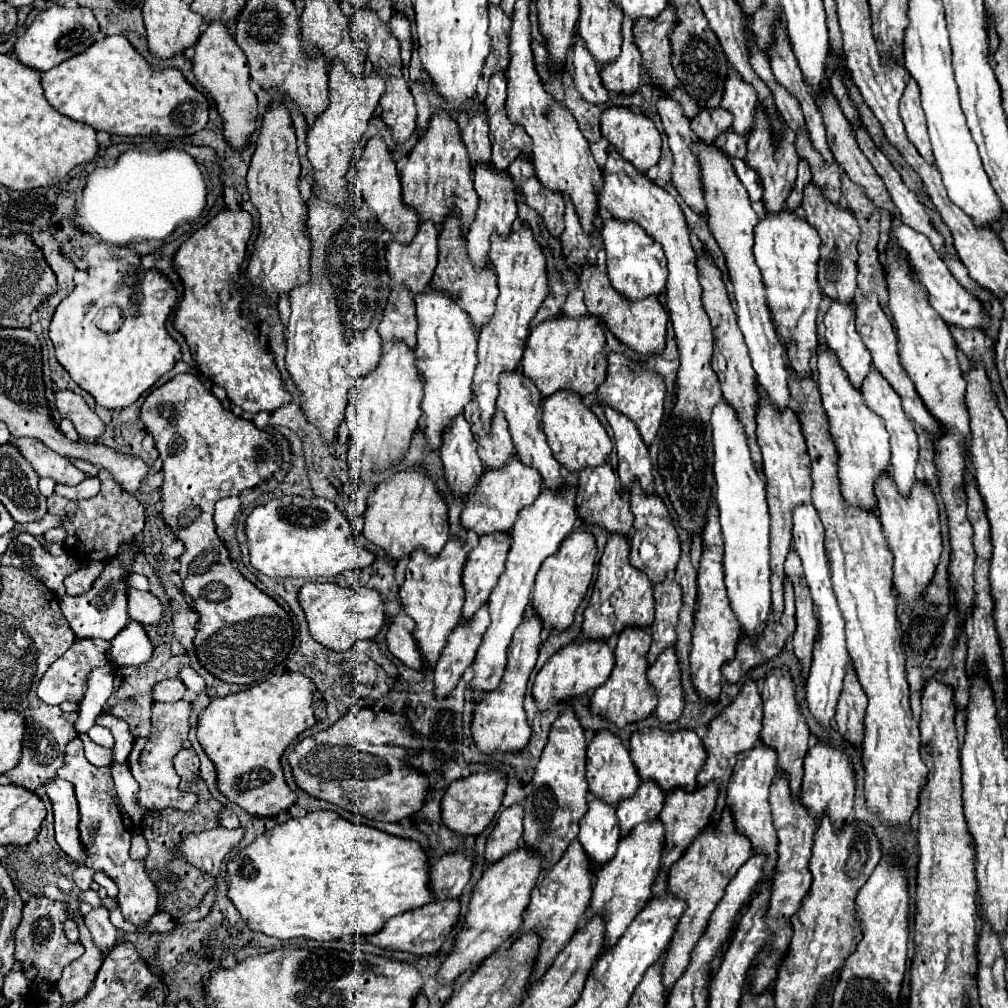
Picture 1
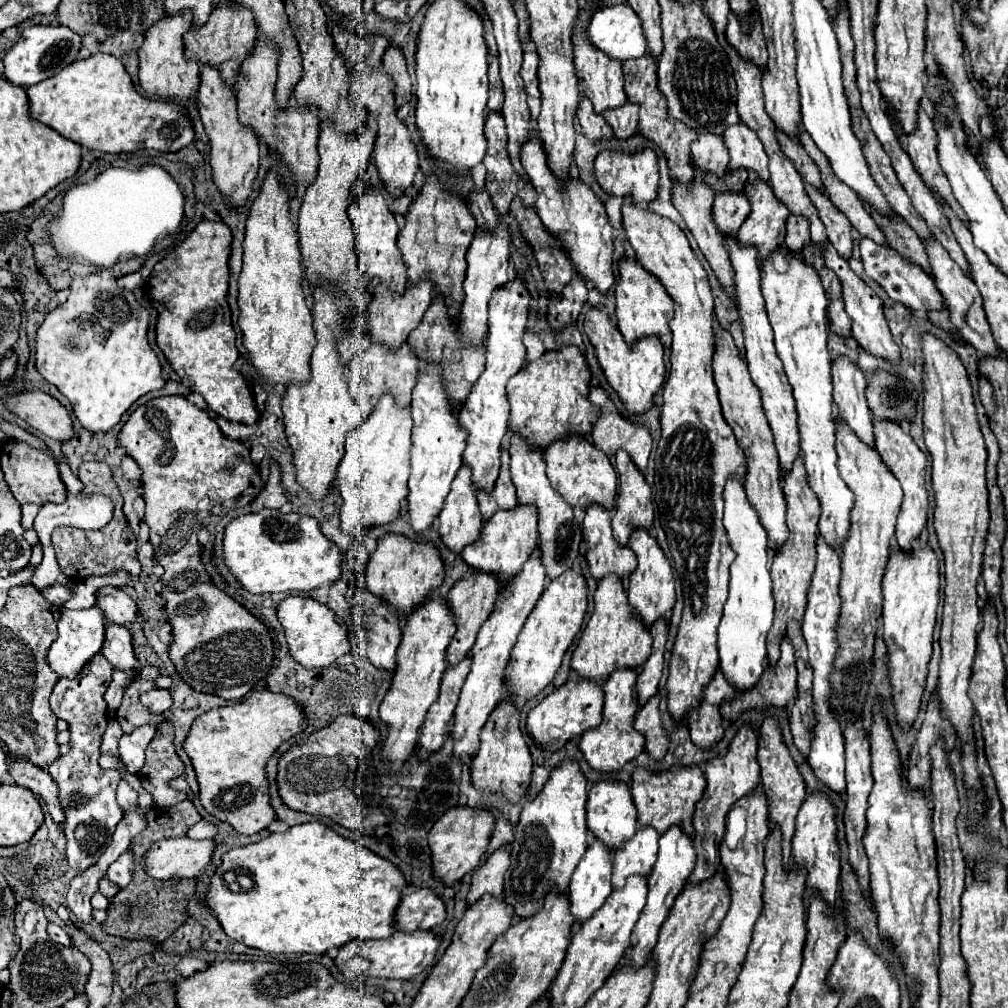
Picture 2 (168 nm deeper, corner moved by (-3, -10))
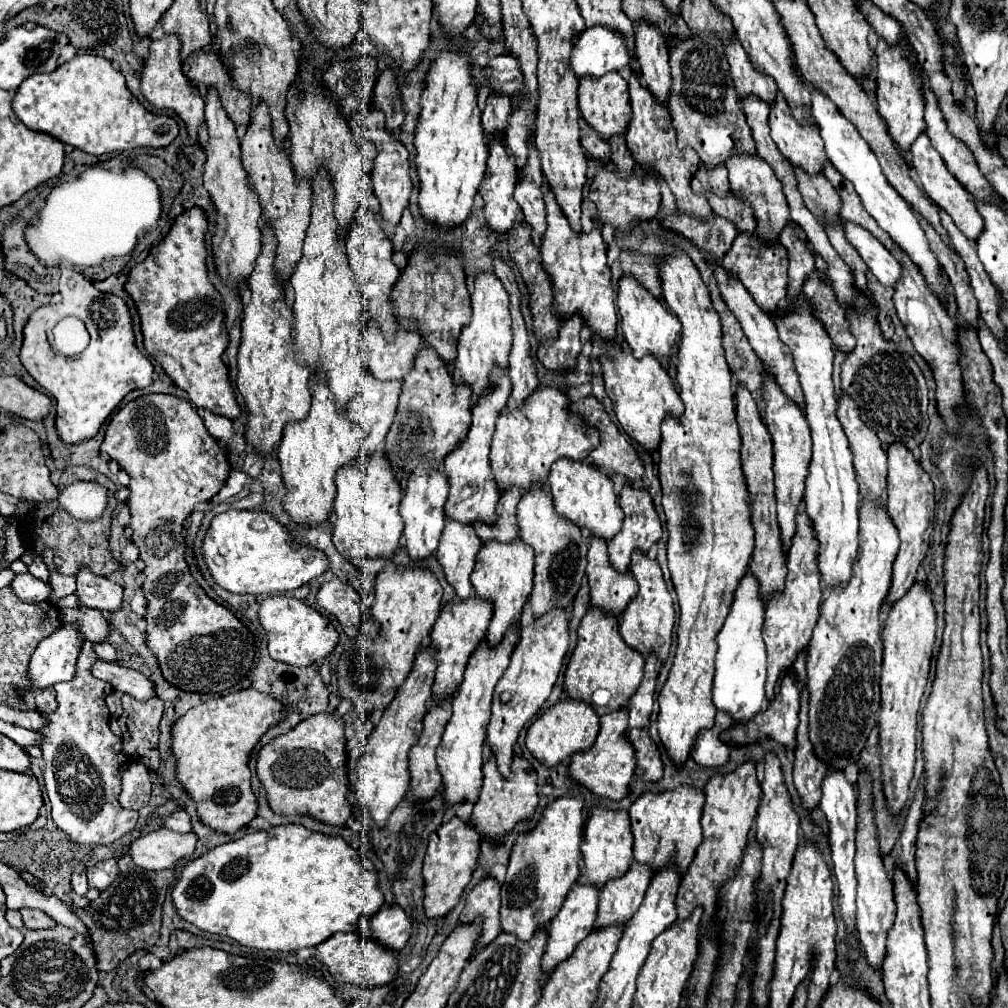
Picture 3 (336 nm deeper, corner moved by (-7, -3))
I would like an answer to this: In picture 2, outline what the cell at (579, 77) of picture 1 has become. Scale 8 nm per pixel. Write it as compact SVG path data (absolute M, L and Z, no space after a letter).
M580 99L576 117L580 121L582 133L590 139L602 139L602 137L612 137L612 127L608 127L608 121L604 119L604 115L596 115L592 103L588 103L588 99Z

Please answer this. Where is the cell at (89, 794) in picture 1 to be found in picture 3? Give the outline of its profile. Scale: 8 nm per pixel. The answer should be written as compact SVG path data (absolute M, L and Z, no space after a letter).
M86 640L76 662L76 676L70 682L54 686L58 708L52 714L42 714L48 720L48 726L40 730L44 736L40 750L46 794L52 804L52 820L78 844L106 844L108 840L120 840L128 830L134 830L138 822L136 810L124 810L118 804L126 756L120 738L116 738L108 726L110 714L104 704L114 688L90 674L90 666L96 660L98 656Z

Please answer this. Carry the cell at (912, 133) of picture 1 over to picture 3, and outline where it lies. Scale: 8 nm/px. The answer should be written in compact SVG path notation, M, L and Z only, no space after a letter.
M920 134L918 140L912 144L912 168L914 168L914 174L922 186L922 190L926 192L926 196L938 206L942 208L952 220L954 224L962 230L962 234L970 240L976 240L984 228L984 222L982 222L982 216L980 212L976 210L976 204L972 200L972 196L964 190L964 186L948 172L942 156L934 150L934 146L930 144L930 138L926 134Z

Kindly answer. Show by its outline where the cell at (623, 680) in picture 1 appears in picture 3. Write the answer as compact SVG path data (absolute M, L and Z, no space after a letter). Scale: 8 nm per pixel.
M626 708L602 716L600 718L600 732L598 732L598 738L596 738L594 746L586 752L580 752L580 754L572 756L572 760L570 760L568 776L576 784L588 788L598 798L608 798L608 800L620 802L628 794L628 784L634 776L636 758L634 758L632 744L626 736L626 726L628 726Z

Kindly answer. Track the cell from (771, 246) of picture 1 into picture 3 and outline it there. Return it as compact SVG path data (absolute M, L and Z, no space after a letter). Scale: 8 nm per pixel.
M802 298L790 314L776 312L776 328L780 340L792 350L796 372L806 398L806 420L812 430L814 456L810 462L810 474L806 480L806 514L812 522L814 538L818 540L818 572L824 590L840 588L848 584L852 576L852 564L858 552L858 484L852 466L852 452L848 450L848 440L836 418L836 394L832 384L832 360L834 348L824 330L824 326L812 316L812 308Z

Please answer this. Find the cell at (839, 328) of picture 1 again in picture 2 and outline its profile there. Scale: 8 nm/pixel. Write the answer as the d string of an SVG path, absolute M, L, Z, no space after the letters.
M838 355L832 359L832 383L838 415L854 429L860 439L864 439L864 443L874 445L872 411L866 399L866 373L846 355Z

